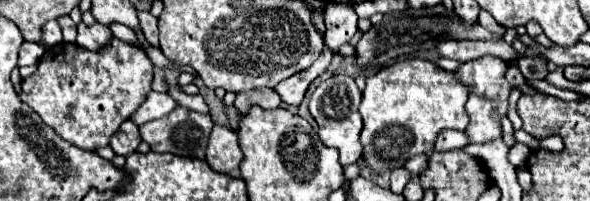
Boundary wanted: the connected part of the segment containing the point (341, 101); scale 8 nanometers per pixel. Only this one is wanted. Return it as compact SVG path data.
M336 74L328 80L324 80L312 94L310 98L310 114L314 116L318 124L318 136L326 146L334 146L340 152L340 164L348 166L354 164L362 156L362 146L360 146L360 130L362 130L362 118L358 112L358 106L362 102L362 92L356 86L352 76L346 74Z

